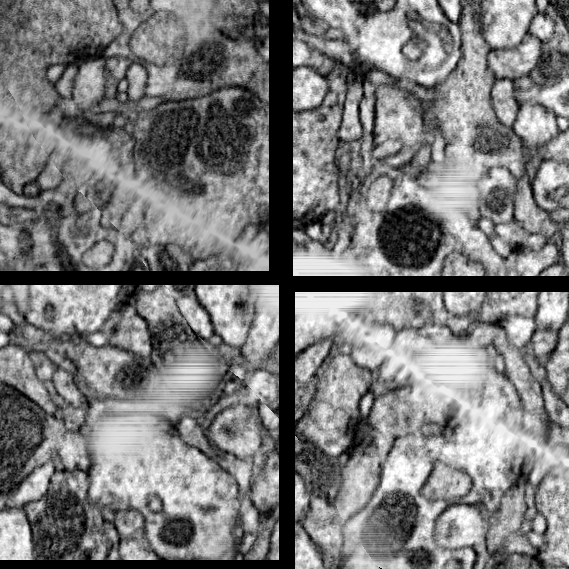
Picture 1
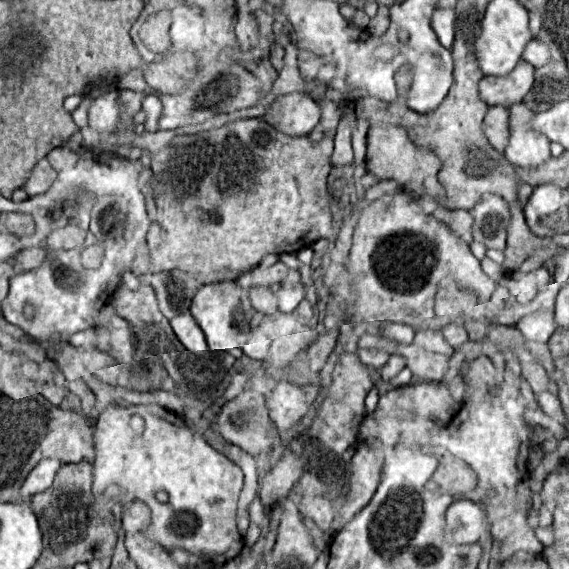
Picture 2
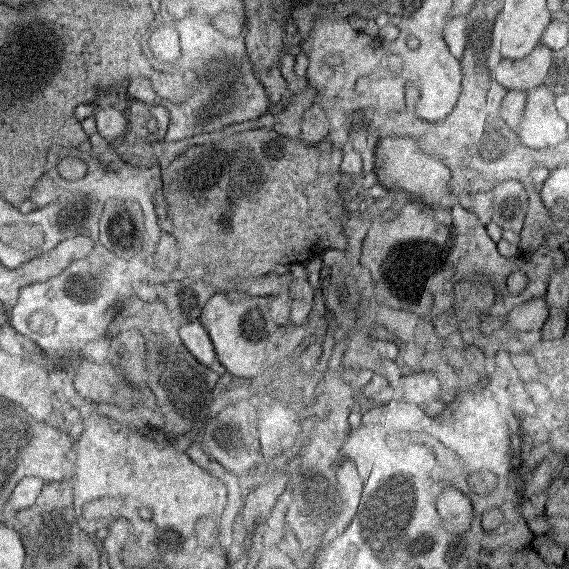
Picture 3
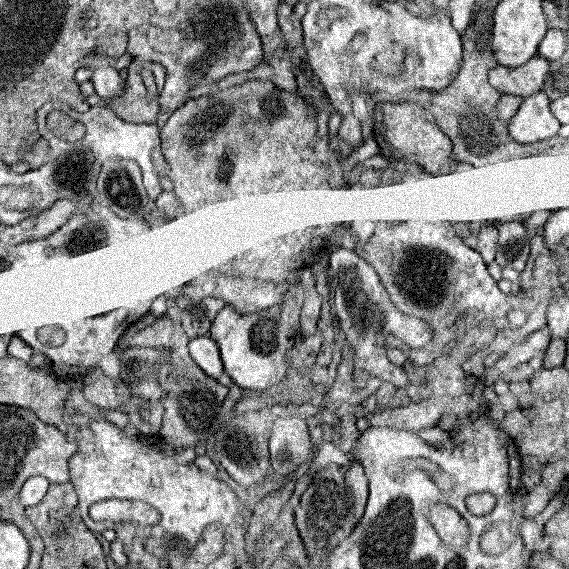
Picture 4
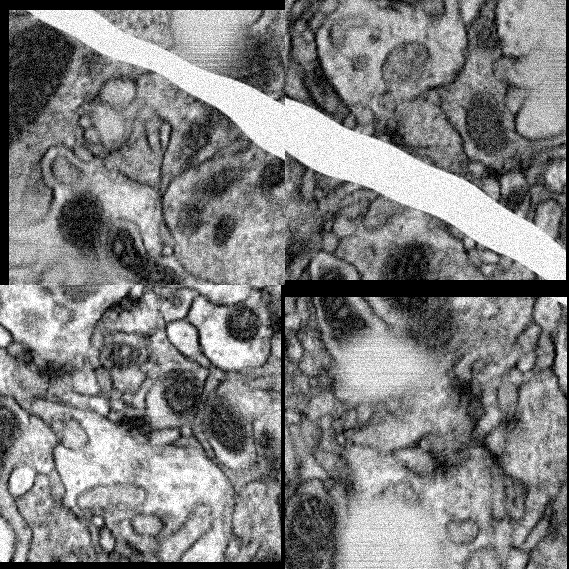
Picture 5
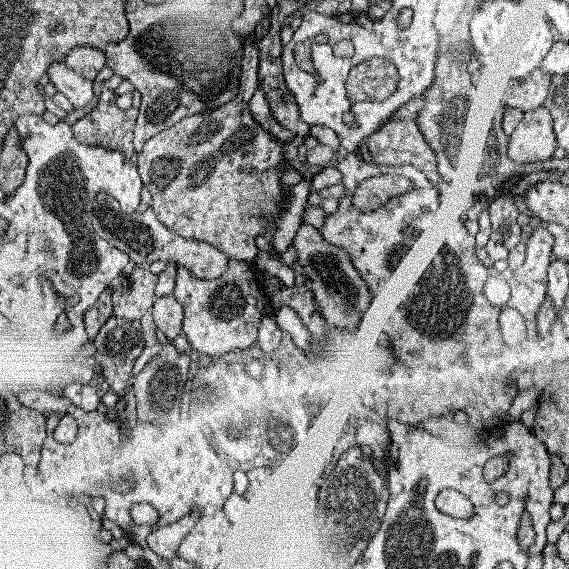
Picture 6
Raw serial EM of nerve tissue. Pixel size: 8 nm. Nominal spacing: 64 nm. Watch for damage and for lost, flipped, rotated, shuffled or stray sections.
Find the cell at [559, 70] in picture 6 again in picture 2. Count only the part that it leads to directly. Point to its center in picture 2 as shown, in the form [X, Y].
[537, 53]

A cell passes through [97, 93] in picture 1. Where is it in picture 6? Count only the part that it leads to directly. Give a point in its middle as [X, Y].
[80, 91]

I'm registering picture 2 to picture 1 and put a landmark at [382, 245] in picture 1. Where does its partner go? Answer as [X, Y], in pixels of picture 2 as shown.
[374, 271]

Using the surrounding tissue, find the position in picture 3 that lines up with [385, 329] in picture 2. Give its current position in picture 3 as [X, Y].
[368, 347]

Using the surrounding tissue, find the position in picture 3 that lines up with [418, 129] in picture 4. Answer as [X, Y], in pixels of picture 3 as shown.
[418, 161]

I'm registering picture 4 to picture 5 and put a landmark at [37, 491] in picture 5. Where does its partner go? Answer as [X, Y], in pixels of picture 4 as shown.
[50, 500]

